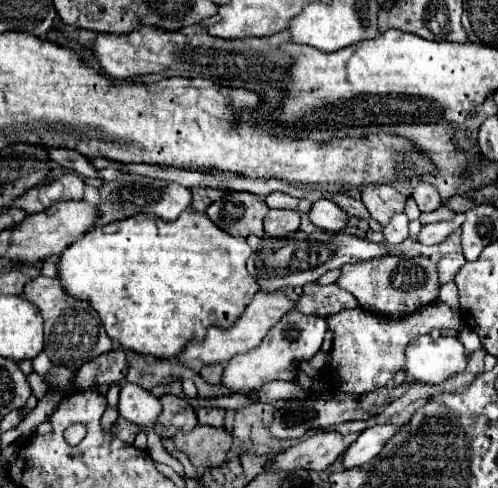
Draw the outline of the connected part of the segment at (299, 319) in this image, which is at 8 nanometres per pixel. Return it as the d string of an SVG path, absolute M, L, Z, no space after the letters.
M290 310L282 320L264 336L262 344L252 352L238 354L224 366L222 384L232 392L252 392L272 380L294 380L298 364L310 360L322 346L326 334L326 320L320 316L306 316L298 310Z

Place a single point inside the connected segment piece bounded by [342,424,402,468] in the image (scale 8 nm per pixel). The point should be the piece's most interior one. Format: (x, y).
(370, 442)

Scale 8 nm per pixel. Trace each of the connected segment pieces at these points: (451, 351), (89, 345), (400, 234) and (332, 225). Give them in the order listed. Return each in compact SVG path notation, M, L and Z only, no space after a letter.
M464 328L458 338L450 338L450 336L440 336L436 340L430 338L430 336L418 336L418 338L414 338L408 344L408 348L406 348L406 364L402 366L402 372L406 374L406 378L412 378L416 382L426 382L426 384L440 384L448 376L462 372L466 368L464 348L468 352L474 352L474 350L482 348L482 342L480 342L478 334L474 330L468 330L468 328Z
M38 276L36 280L28 280L24 286L24 298L38 306L42 318L44 318L44 352L50 356L50 360L58 366L72 366L78 368L84 362L102 356L112 350L112 340L108 338L98 314L88 302L76 300L68 296L58 278L46 278Z
M404 212L394 214L392 220L384 226L384 238L388 244L398 244L408 238L408 218Z
M320 198L312 204L310 212L308 212L310 220L322 228L322 230L328 230L328 232L338 232L346 226L346 214L344 210L340 210L332 200L326 200L326 198Z

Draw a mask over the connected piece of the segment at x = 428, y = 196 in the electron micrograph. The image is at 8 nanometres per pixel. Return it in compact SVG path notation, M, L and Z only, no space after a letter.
M418 182L414 186L412 198L416 200L416 204L418 204L418 208L422 212L432 212L432 210L438 210L442 206L442 200L438 196L438 190L430 182Z

